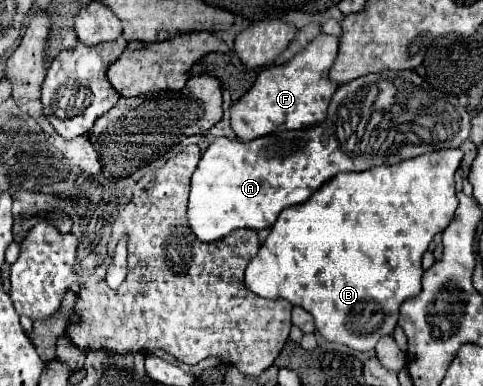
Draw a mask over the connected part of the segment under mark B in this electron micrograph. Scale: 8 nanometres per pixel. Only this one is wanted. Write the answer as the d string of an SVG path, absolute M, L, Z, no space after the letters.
M456 148L456 150L436 150L436 152L422 154L418 158L412 158L412 160L394 164L394 166L374 166L374 170L366 170L366 172L342 172L342 174L336 174L336 178L326 182L322 188L318 188L314 192L314 196L308 198L308 202L282 210L282 214L278 216L276 224L270 228L270 234L264 240L260 252L252 258L252 262L246 268L246 280L244 280L246 288L250 288L254 294L258 294L262 298L284 298L290 304L298 304L298 306L306 308L314 316L316 330L330 342L346 344L346 346L350 346L354 350L360 350L360 352L374 350L374 346L382 338L382 334L384 336L392 334L392 330L394 330L394 326L398 322L400 304L406 298L418 294L418 290L422 288L420 286L420 278L422 278L420 260L422 260L422 254L426 252L426 248L432 242L432 238L450 224L450 218L454 216L454 210L458 206L456 188L454 188L454 172L458 170L462 158L464 158L464 152L460 148Z

